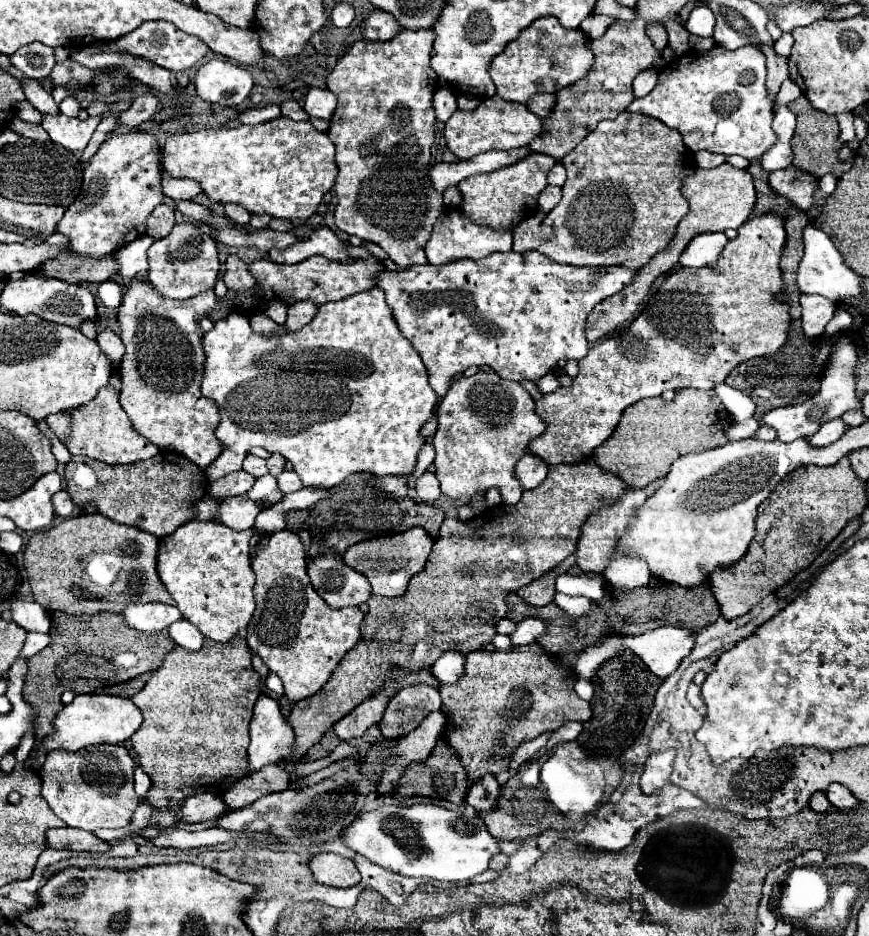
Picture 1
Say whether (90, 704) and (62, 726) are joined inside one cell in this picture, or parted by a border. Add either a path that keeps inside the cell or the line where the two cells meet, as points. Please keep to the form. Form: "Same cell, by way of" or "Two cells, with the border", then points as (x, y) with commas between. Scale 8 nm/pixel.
Same cell, by way of (75, 715)

